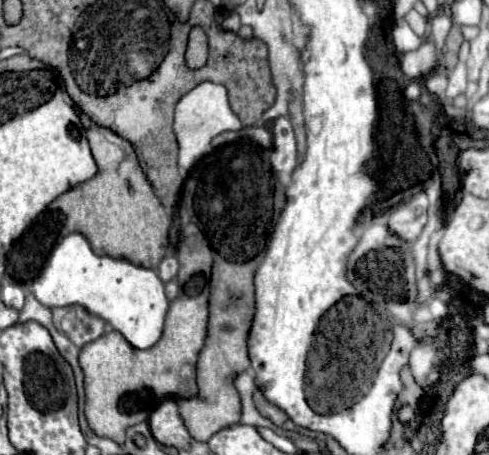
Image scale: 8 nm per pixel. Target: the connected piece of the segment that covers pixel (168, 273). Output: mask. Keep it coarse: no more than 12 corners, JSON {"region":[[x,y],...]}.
{"region":[[167,255],[157,267],[163,283],[175,279],[179,263]]}

